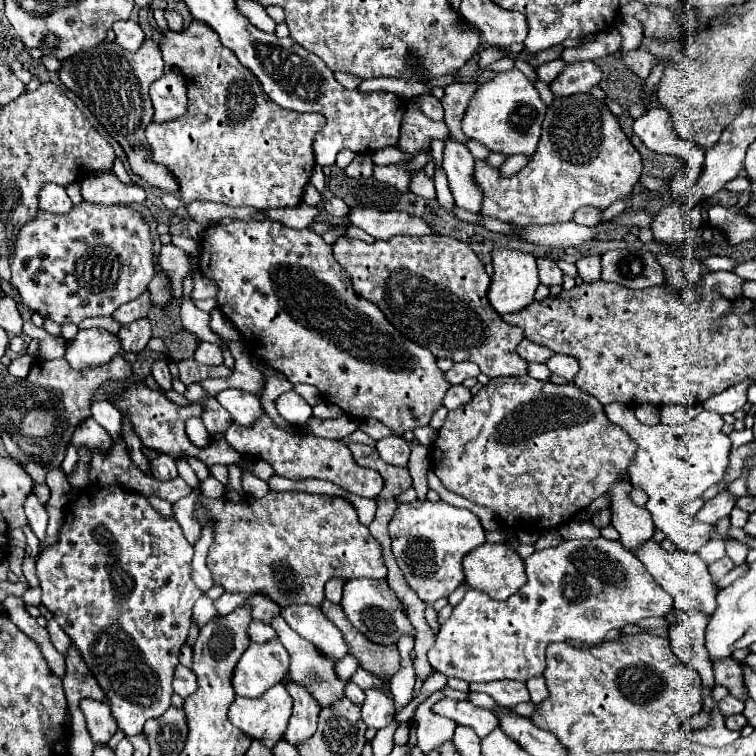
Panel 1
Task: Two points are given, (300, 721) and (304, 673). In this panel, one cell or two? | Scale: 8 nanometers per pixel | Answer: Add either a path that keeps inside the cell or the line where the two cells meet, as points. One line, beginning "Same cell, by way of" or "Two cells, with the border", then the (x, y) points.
Two cells, with the border (287, 680), (298, 682), (300, 685), (305, 685), (307, 688), (309, 688), (310, 693), (313, 693), (314, 697), (317, 698), (321, 708)

